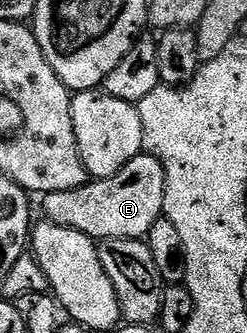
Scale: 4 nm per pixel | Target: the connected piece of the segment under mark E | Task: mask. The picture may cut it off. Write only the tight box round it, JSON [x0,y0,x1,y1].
[41,153,166,240]

